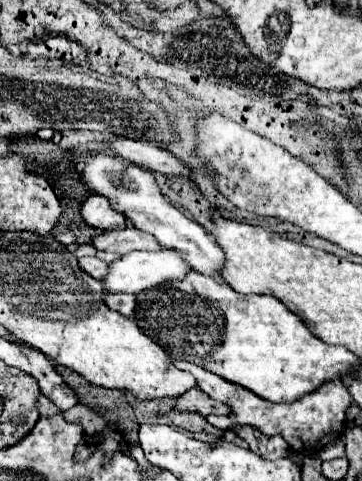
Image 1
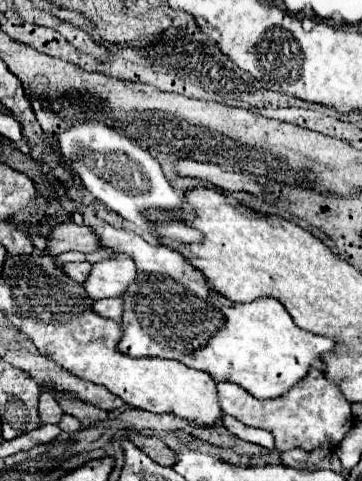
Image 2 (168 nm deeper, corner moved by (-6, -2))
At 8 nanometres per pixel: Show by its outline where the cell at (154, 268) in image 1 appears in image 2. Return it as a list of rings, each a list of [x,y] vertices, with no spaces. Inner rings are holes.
[[[109,257],[93,265],[91,275],[83,283],[91,299],[121,297],[127,287],[135,281],[137,269],[129,257]]]

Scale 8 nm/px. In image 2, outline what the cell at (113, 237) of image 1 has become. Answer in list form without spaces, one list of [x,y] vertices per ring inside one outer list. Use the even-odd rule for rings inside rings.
[[[63,223],[55,227],[47,241],[49,241],[47,249],[51,251],[51,255],[61,255],[65,251],[93,253],[103,249],[99,237],[89,227],[77,223]]]

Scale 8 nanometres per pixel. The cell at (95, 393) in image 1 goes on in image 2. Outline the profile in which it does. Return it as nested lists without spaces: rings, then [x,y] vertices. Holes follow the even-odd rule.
[[[129,431],[129,439],[145,453],[149,455],[155,463],[159,465],[171,465],[175,463],[175,453],[155,435],[141,435],[137,431]]]

